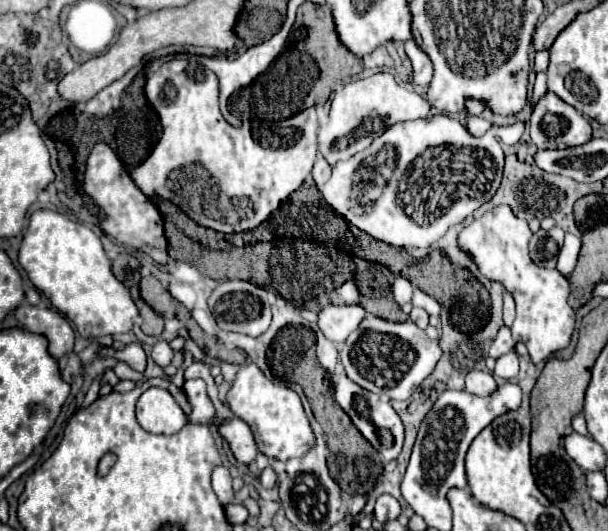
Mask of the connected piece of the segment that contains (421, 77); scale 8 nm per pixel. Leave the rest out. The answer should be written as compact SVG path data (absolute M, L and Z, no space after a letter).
M409 39L405 43L405 51L407 51L407 55L409 55L411 63L413 63L413 83L427 85L431 81L431 77L433 77L433 63L431 63L431 59L427 57L425 51L421 51L417 47L417 43L413 39Z

